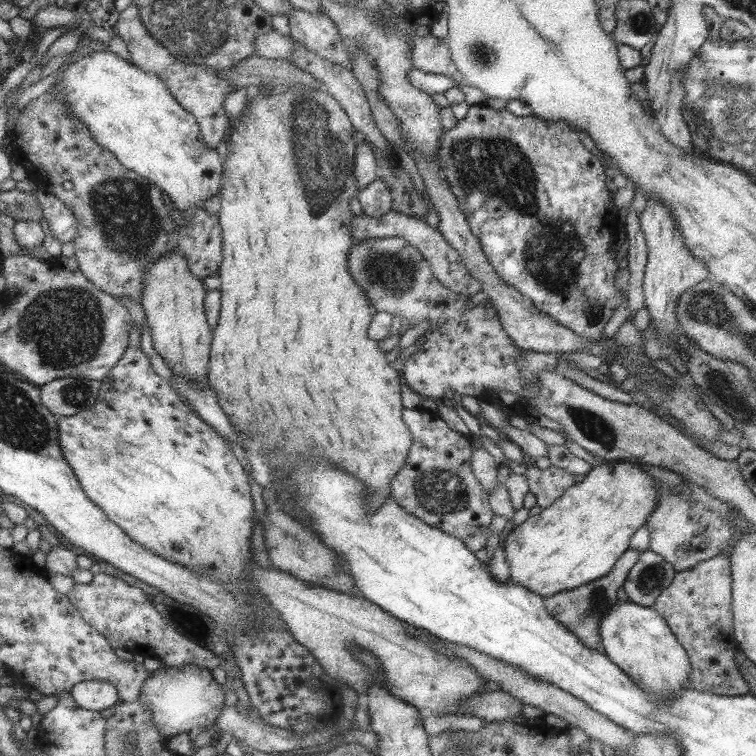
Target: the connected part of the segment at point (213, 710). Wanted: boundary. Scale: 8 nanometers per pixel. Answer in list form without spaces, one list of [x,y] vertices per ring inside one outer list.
[[[195,664],[171,668],[161,665],[144,682],[140,690],[140,703],[151,711],[151,721],[165,738],[181,733],[199,734],[199,731],[214,726],[215,719],[224,706],[225,692],[217,684],[209,669],[199,668]]]

